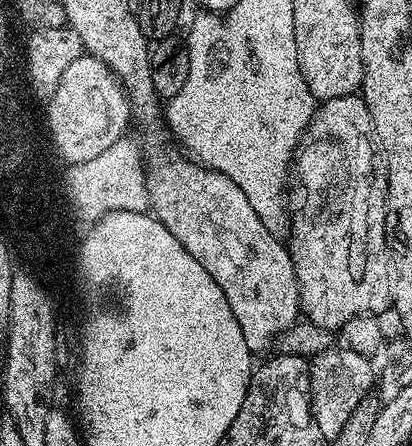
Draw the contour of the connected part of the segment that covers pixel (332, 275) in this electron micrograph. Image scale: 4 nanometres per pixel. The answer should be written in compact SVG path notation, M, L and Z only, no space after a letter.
M354 93L351 95L344 95L343 97L335 97L334 99L326 99L314 110L313 116L309 123L305 126L305 131L301 135L301 140L297 143L297 149L295 152L295 175L301 178L301 187L305 190L305 204L298 209L297 212L292 212L291 222L287 228L287 246L289 248L289 256L293 262L293 269L295 271L295 277L297 278L297 288L299 289L299 297L301 298L301 310L304 318L314 323L317 326L327 327L330 329L340 329L347 321L351 321L357 315L368 315L372 316L373 311L389 311L393 306L393 281L395 278L394 272L391 270L391 252L389 250L389 244L385 242L385 177L384 174L379 170L379 152L377 144L373 137L373 126L371 125L371 113L367 109L364 99L361 98L360 94Z

